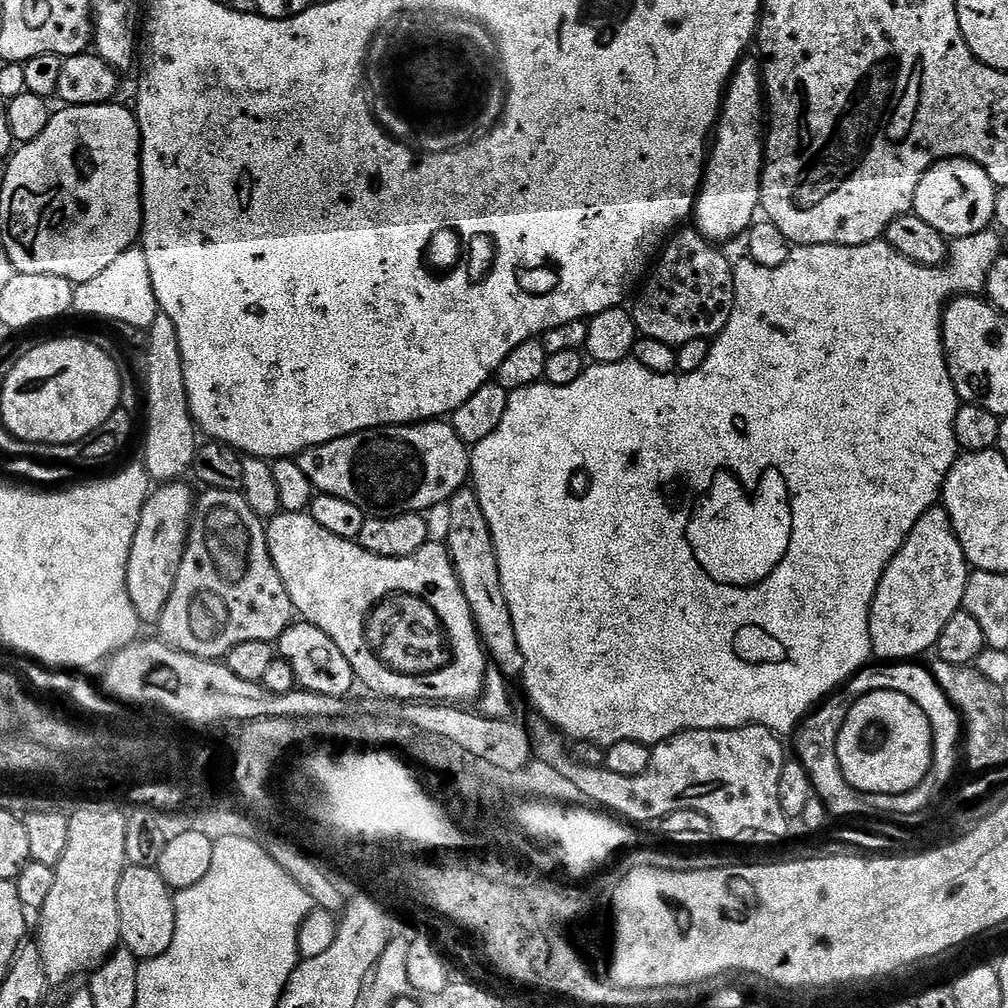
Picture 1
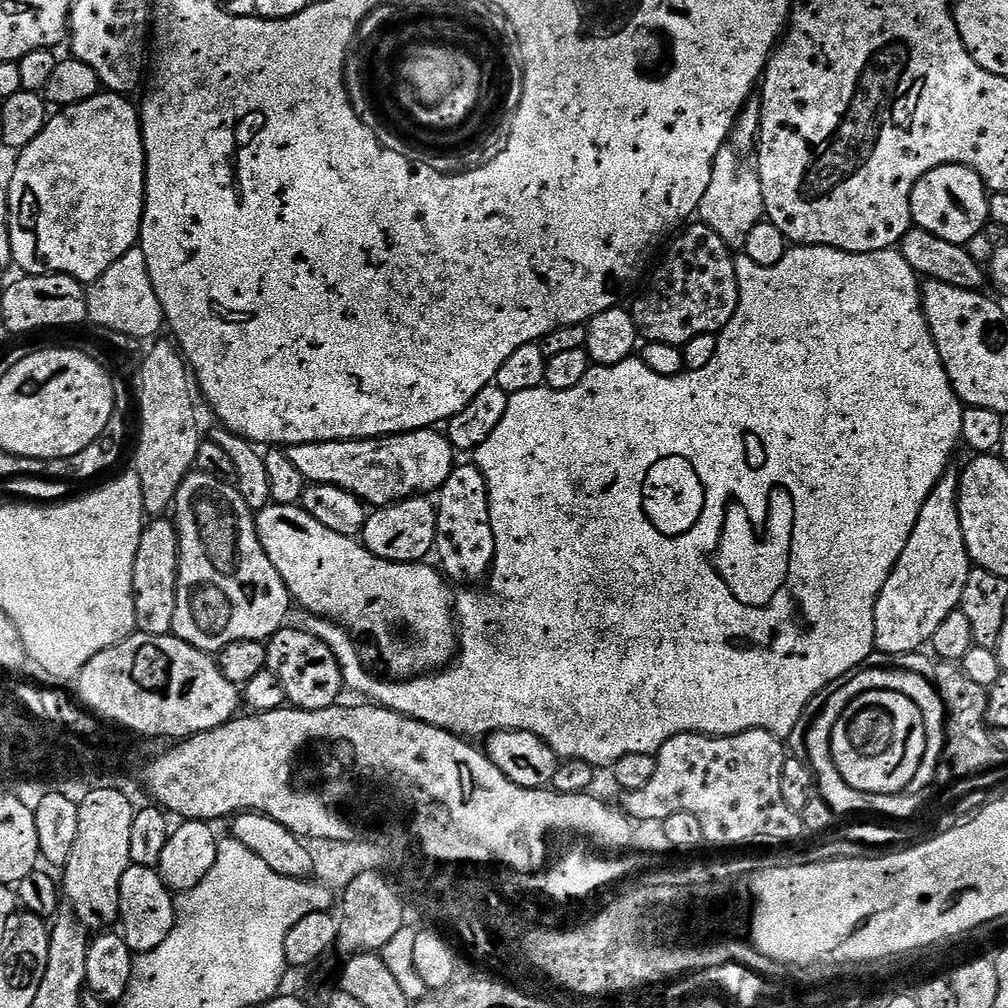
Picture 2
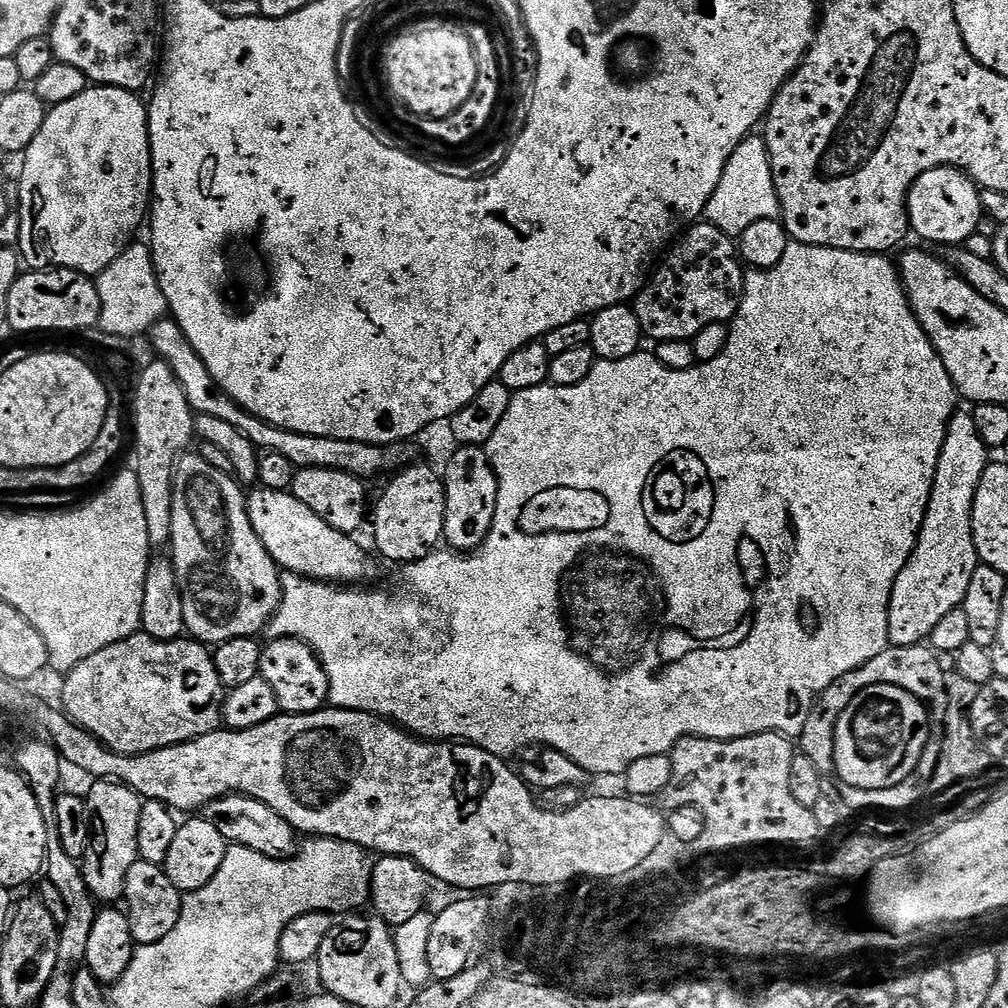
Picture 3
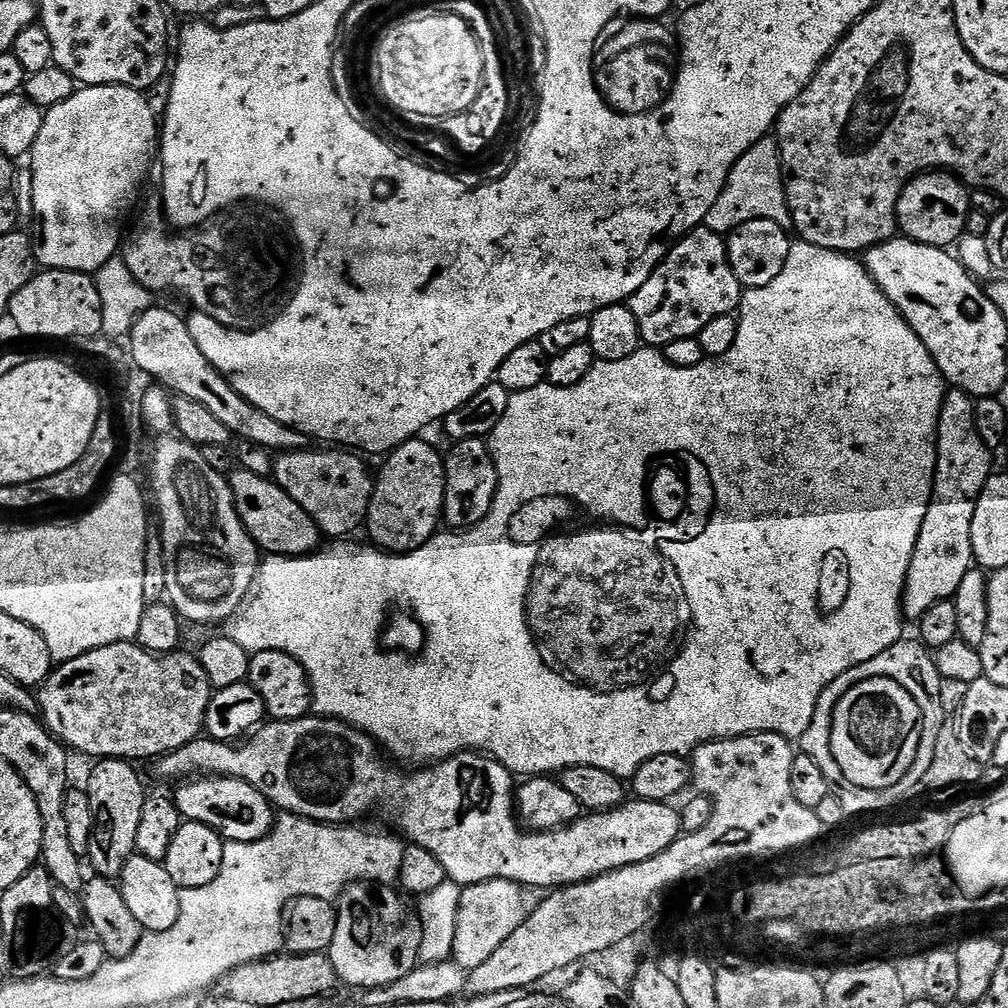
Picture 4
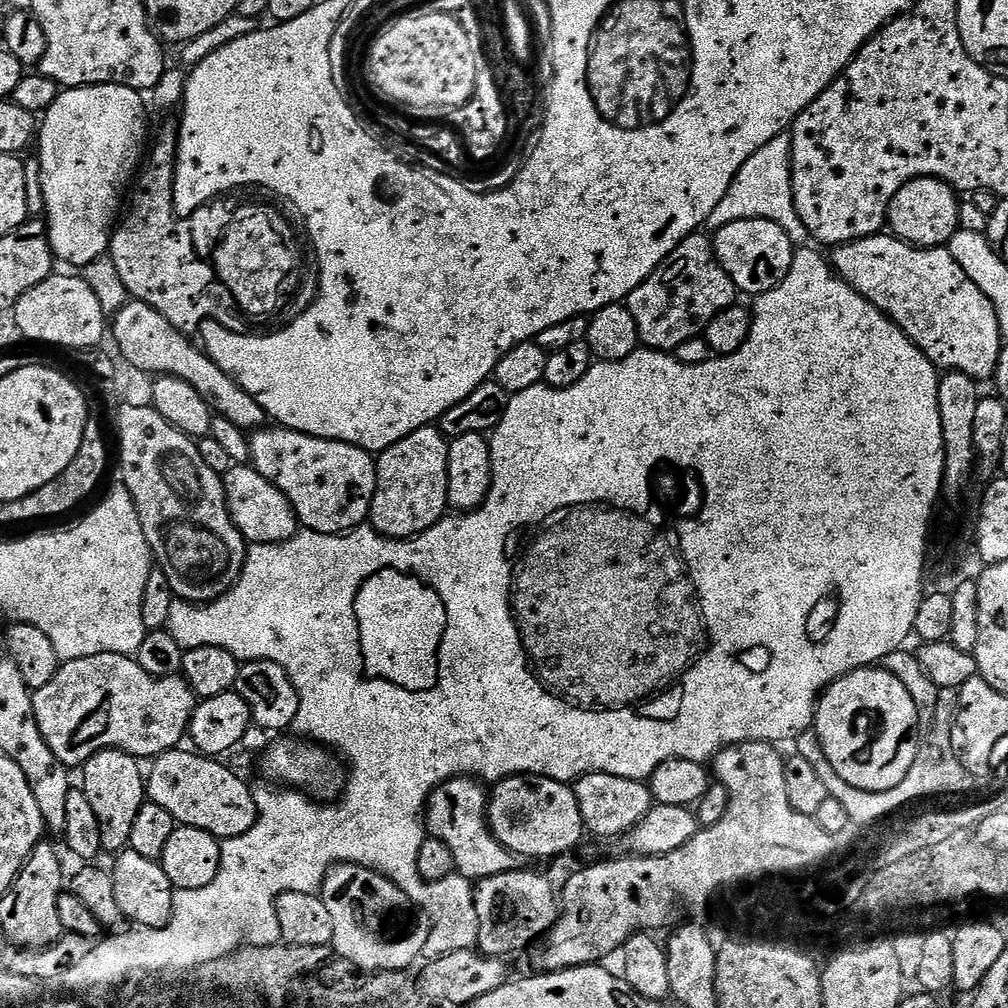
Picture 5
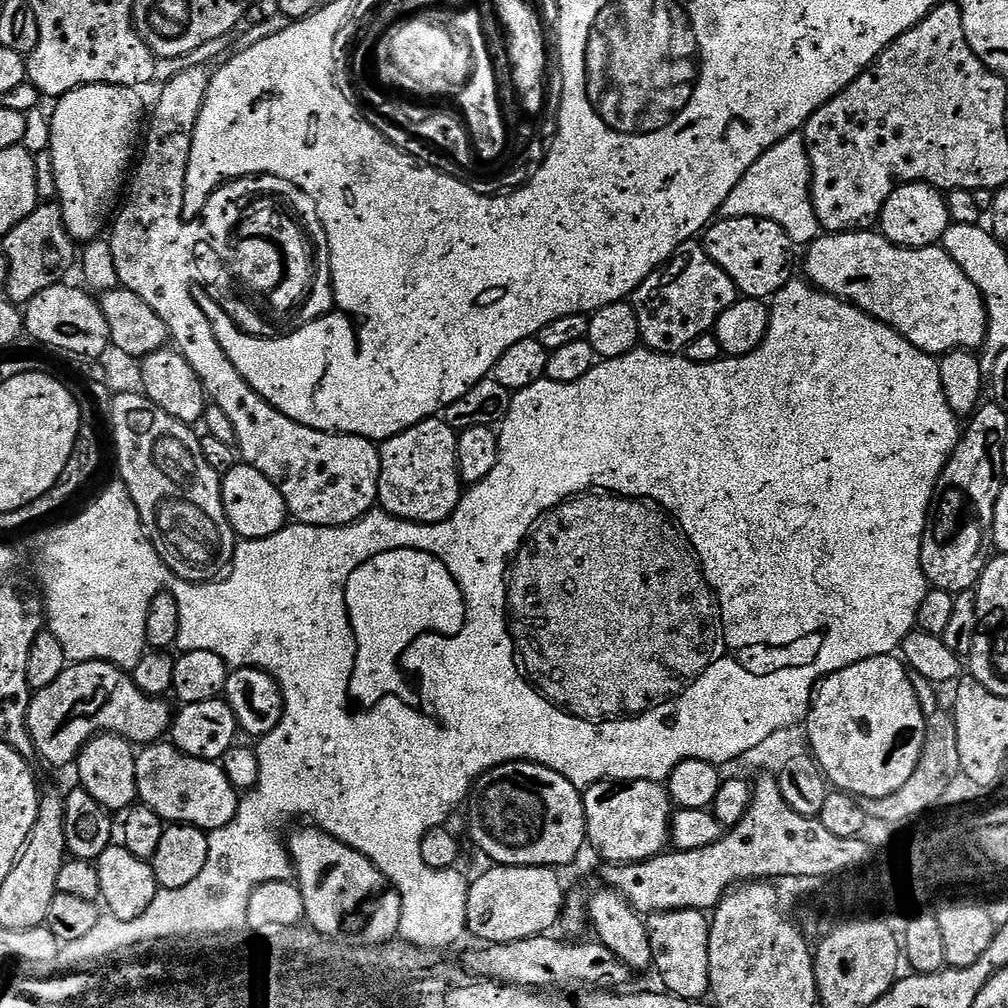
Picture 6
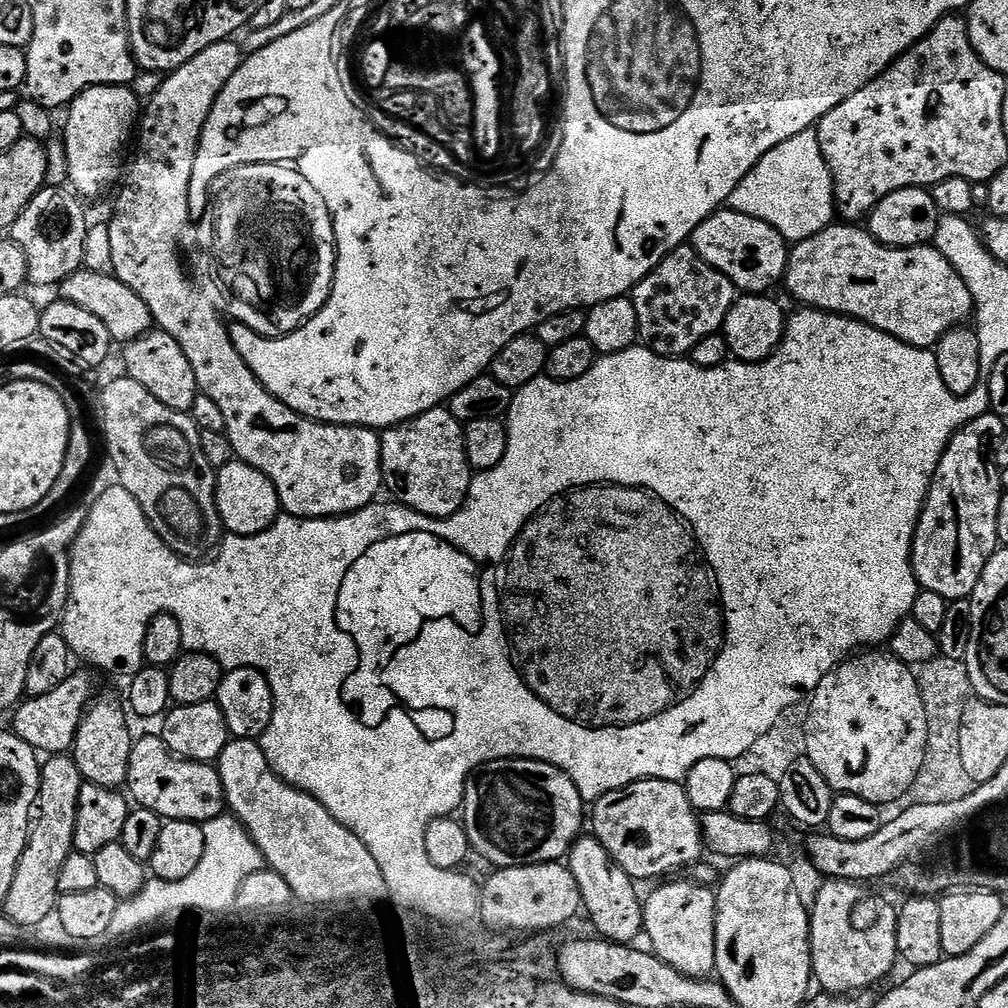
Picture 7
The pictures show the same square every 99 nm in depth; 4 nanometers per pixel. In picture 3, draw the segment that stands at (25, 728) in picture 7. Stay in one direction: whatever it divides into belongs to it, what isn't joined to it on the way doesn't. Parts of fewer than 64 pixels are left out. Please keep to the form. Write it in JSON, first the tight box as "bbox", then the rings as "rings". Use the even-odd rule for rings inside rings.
{"bbox":[59,634,226,752],"rings":[[[143,634],[128,636],[122,642],[114,642],[106,646],[106,650],[98,650],[98,654],[90,654],[90,658],[78,662],[78,666],[70,669],[63,680],[59,703],[64,715],[114,752],[153,752],[171,744],[197,740],[217,731],[222,724],[222,701],[226,689],[218,678],[213,653],[192,638],[155,640]]]}

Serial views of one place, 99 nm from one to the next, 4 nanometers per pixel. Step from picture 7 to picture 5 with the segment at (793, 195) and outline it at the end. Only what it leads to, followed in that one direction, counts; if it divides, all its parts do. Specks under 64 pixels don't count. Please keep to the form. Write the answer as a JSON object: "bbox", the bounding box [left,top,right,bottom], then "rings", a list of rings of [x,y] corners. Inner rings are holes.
{"bbox":[705,131,810,246],"rings":[[[789,131],[771,139],[746,160],[738,174],[731,183],[730,189],[714,210],[705,225],[711,231],[728,226],[731,222],[744,220],[770,220],[776,221],[778,226],[786,230],[794,246],[800,246],[810,238],[805,223],[798,218],[797,208],[794,204],[792,188],[792,136]]]}

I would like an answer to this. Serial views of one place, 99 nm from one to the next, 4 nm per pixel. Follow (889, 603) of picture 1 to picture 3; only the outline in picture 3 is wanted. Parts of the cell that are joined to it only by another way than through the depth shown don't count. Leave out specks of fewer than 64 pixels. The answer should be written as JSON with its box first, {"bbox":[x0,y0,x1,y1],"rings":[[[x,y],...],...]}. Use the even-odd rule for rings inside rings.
{"bbox":[888,410,990,647],"rings":[[[957,410],[952,413],[946,426],[946,438],[942,442],[942,454],[938,458],[938,470],[934,474],[934,486],[930,490],[930,502],[916,539],[914,550],[898,578],[894,582],[894,590],[890,594],[888,607],[888,643],[898,647],[914,647],[923,645],[938,626],[938,621],[950,610],[961,607],[966,598],[966,590],[970,586],[970,578],[978,566],[974,534],[972,533],[972,507],[974,494],[978,490],[978,482],[982,482],[982,474],[990,463],[990,449],[978,438],[978,428],[974,426],[971,411]]]}

